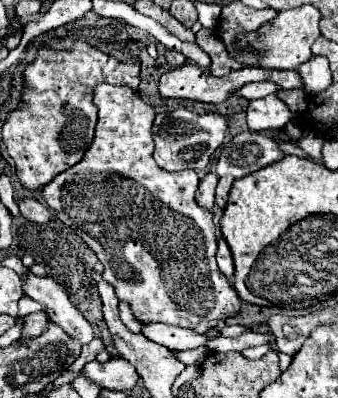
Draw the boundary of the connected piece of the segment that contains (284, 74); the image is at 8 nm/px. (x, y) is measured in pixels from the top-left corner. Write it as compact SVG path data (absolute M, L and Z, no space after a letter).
M184 64L180 68L166 72L160 78L160 96L162 98L188 98L188 100L198 100L198 102L206 102L206 104L220 104L226 98L230 98L234 92L238 92L244 84L266 82L266 80L278 84L280 88L302 88L302 80L296 70L260 70L258 66L244 66L238 72L230 72L222 78L214 78L206 70L198 68L196 64Z

